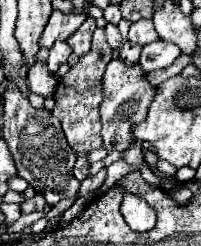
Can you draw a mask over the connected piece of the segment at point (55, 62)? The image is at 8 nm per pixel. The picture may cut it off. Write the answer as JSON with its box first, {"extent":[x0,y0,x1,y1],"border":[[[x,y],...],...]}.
{"extent":[48,40,72,72],"border":[[[60,40],[52,46],[50,50],[50,58],[48,58],[48,70],[56,72],[60,68],[60,64],[64,64],[68,60],[68,56],[72,54],[72,48],[68,48],[68,42]]]}

